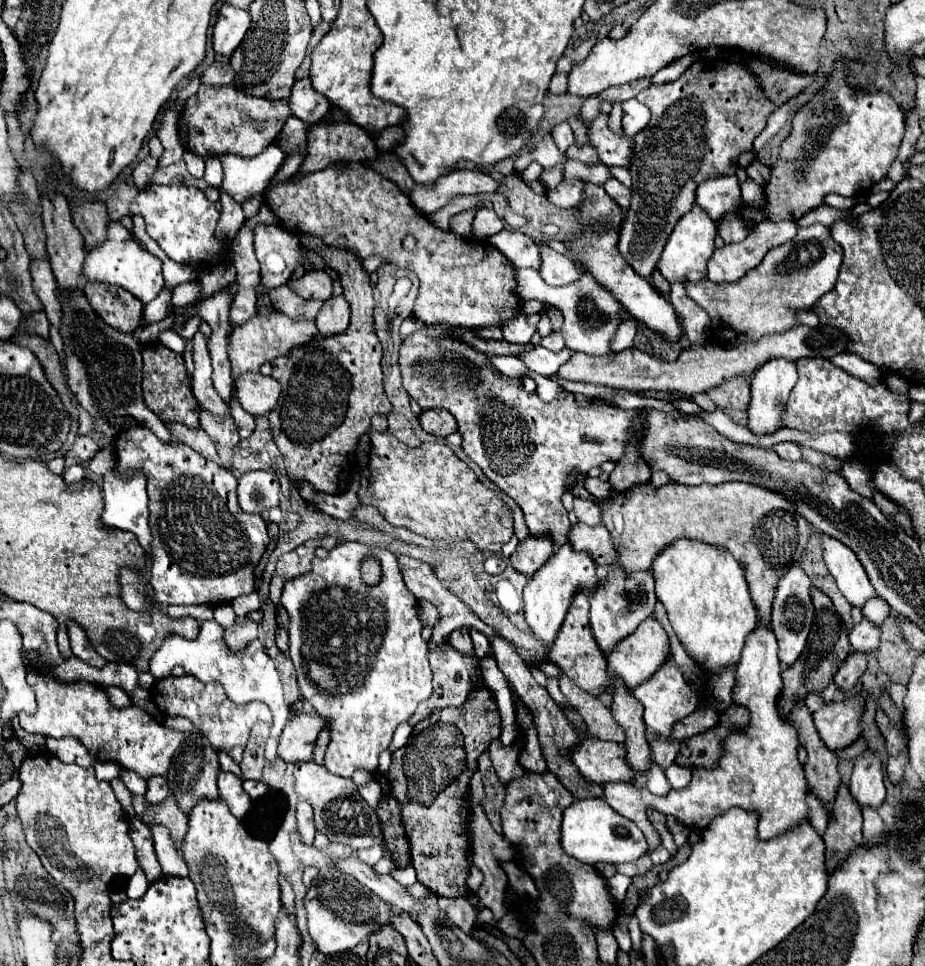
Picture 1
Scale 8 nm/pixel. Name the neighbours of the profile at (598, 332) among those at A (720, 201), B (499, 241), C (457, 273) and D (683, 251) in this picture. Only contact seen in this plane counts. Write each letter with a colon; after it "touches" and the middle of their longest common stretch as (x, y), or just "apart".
A: apart
B: touches (528, 267)
C: touches (516, 286)
D: apart

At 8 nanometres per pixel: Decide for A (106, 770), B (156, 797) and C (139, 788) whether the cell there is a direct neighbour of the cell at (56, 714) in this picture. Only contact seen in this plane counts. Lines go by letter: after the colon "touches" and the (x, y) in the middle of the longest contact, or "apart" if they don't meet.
A: touches (110, 761)
B: touches (156, 775)
C: touches (135, 773)

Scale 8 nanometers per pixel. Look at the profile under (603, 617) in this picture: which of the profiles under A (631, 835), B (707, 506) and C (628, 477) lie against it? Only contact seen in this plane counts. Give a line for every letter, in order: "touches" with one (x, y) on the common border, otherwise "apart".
A: apart
B: touches (629, 572)
C: apart

